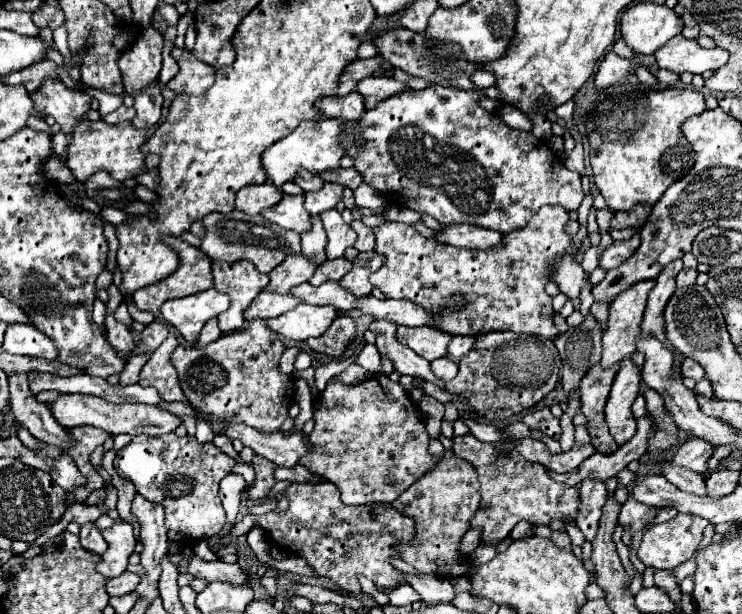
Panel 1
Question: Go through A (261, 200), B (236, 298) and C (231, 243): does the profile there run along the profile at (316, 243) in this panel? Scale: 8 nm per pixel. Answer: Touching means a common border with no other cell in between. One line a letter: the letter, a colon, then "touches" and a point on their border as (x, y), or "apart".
A: apart
B: apart
C: touches (300, 243)

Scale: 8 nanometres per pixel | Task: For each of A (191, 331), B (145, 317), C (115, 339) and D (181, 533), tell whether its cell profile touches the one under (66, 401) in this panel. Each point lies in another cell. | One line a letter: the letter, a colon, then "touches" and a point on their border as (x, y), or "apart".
A: apart
B: apart
C: apart
D: touches (153, 436)

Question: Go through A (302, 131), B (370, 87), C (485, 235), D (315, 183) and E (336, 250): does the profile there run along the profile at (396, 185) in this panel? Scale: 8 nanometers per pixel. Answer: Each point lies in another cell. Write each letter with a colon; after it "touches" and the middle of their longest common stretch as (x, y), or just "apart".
A: touches (337, 138)
B: touches (387, 98)
C: touches (477, 225)
D: apart
E: apart

